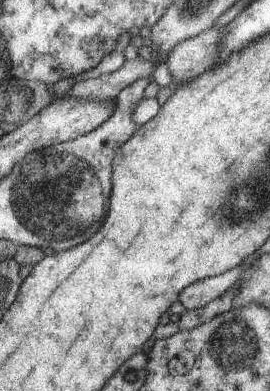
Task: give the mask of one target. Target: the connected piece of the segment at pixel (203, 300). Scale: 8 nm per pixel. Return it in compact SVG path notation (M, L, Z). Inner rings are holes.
M242 263L224 274L211 276L203 281L194 283L181 294L181 303L187 310L198 310L205 307L233 287L241 275L241 270Z

